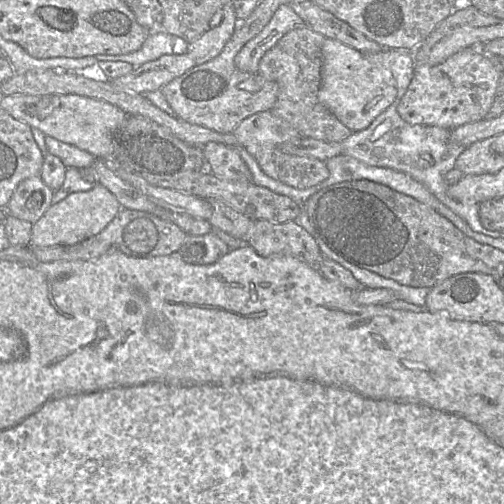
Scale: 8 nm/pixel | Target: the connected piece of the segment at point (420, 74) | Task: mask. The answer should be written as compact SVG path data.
M480 48L460 50L440 64L415 67L397 111L411 125L438 126L449 130L480 121L487 116L494 103L502 72L498 59Z

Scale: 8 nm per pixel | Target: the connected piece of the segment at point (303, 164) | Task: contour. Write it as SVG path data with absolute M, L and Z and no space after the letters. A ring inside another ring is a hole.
M271 111L254 114L243 120L232 132L240 147L244 148L269 177L298 189L313 187L329 177L325 161L285 154L280 150L284 142L301 138L297 131L285 120Z

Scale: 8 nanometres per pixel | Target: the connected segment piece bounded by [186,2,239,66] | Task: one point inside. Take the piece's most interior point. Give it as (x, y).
(210, 44)

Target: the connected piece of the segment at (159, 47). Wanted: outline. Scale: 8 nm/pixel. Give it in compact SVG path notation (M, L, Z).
M159 28L157 31L150 31L142 46L134 52L117 55L97 54L92 56L98 59L98 61L128 62L134 68L156 60L163 55L173 54L173 50L174 37Z

